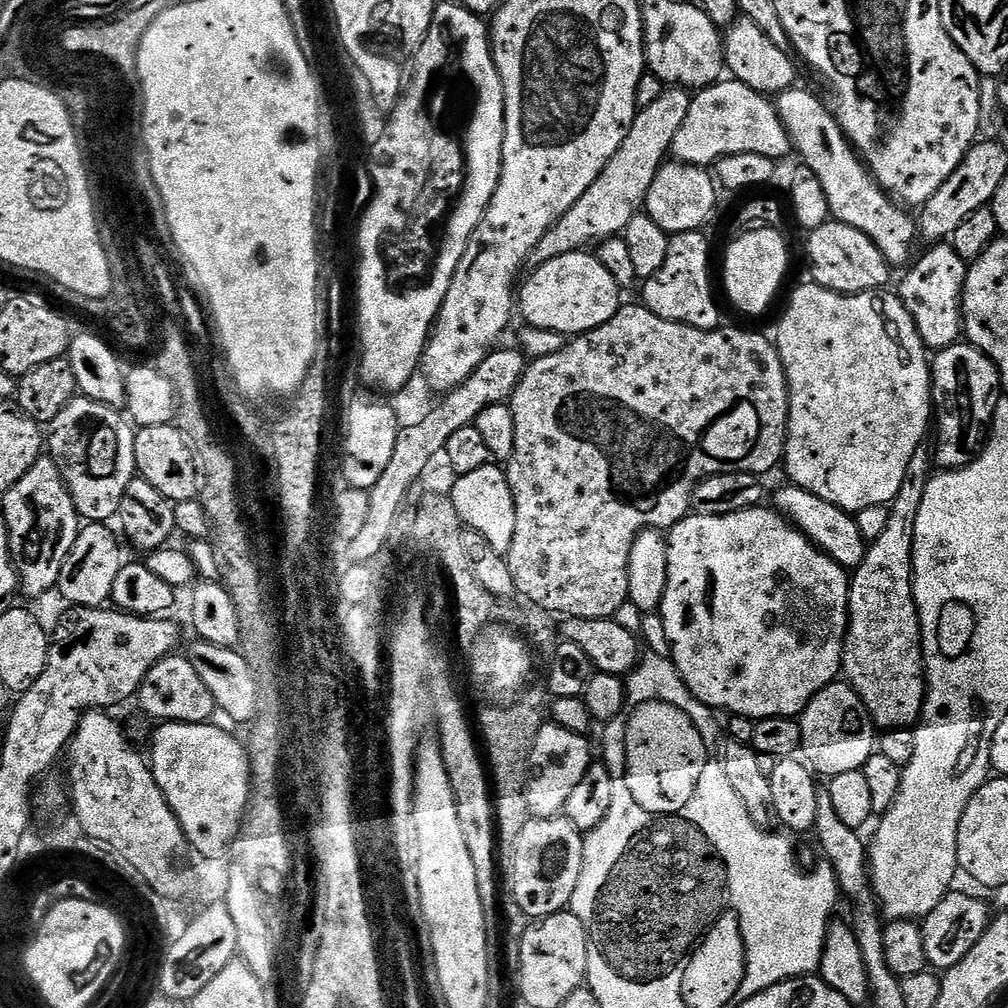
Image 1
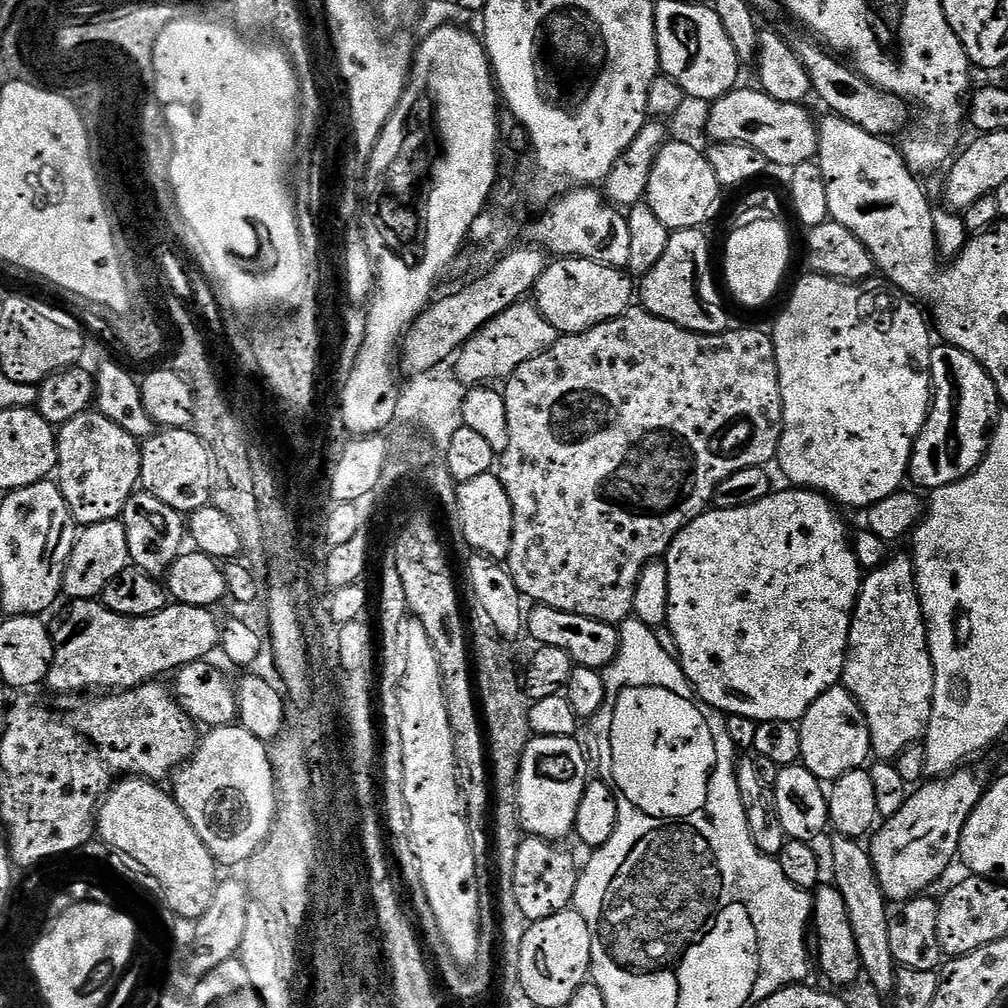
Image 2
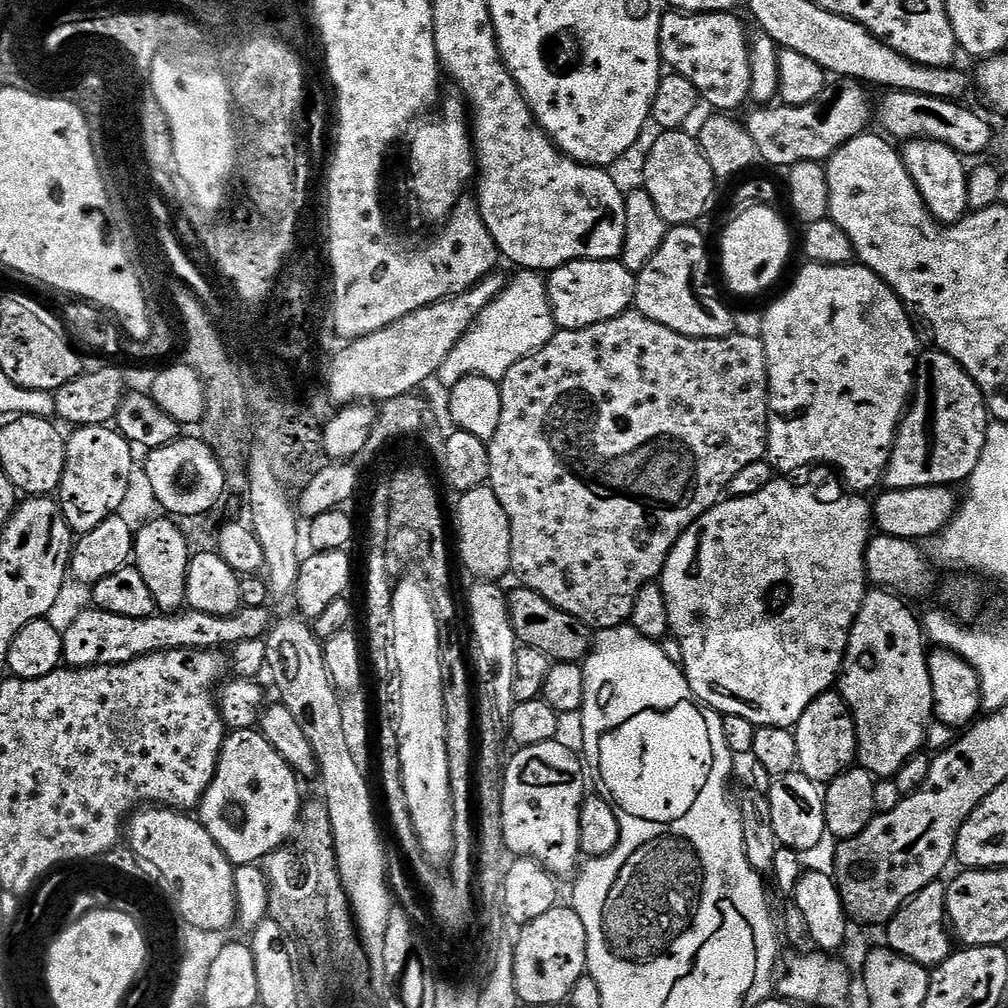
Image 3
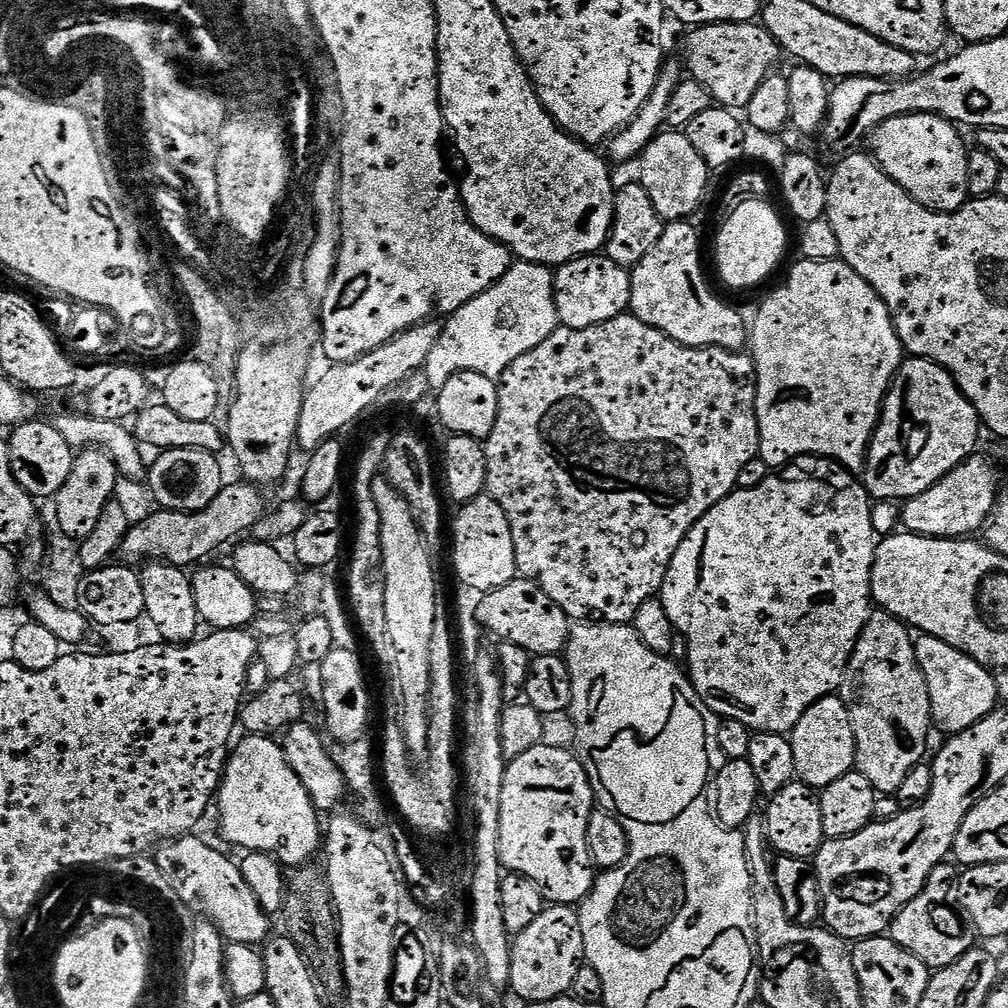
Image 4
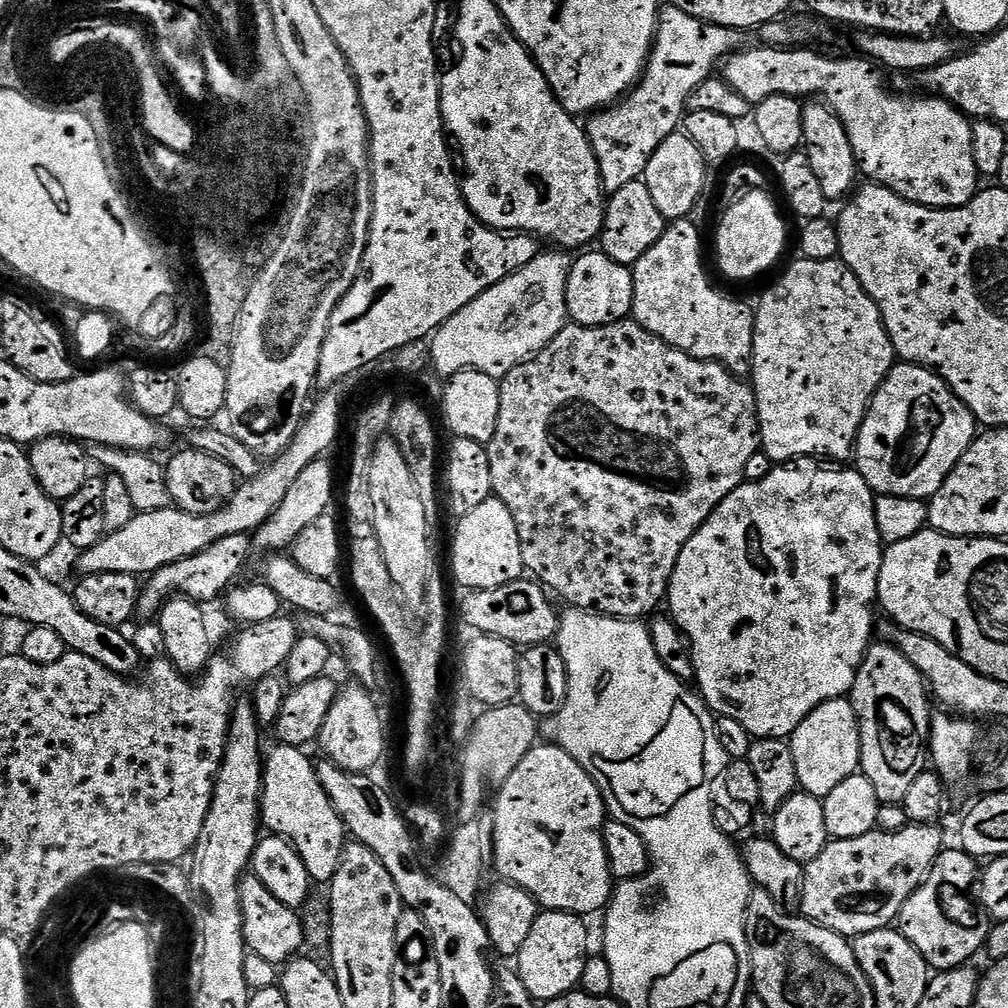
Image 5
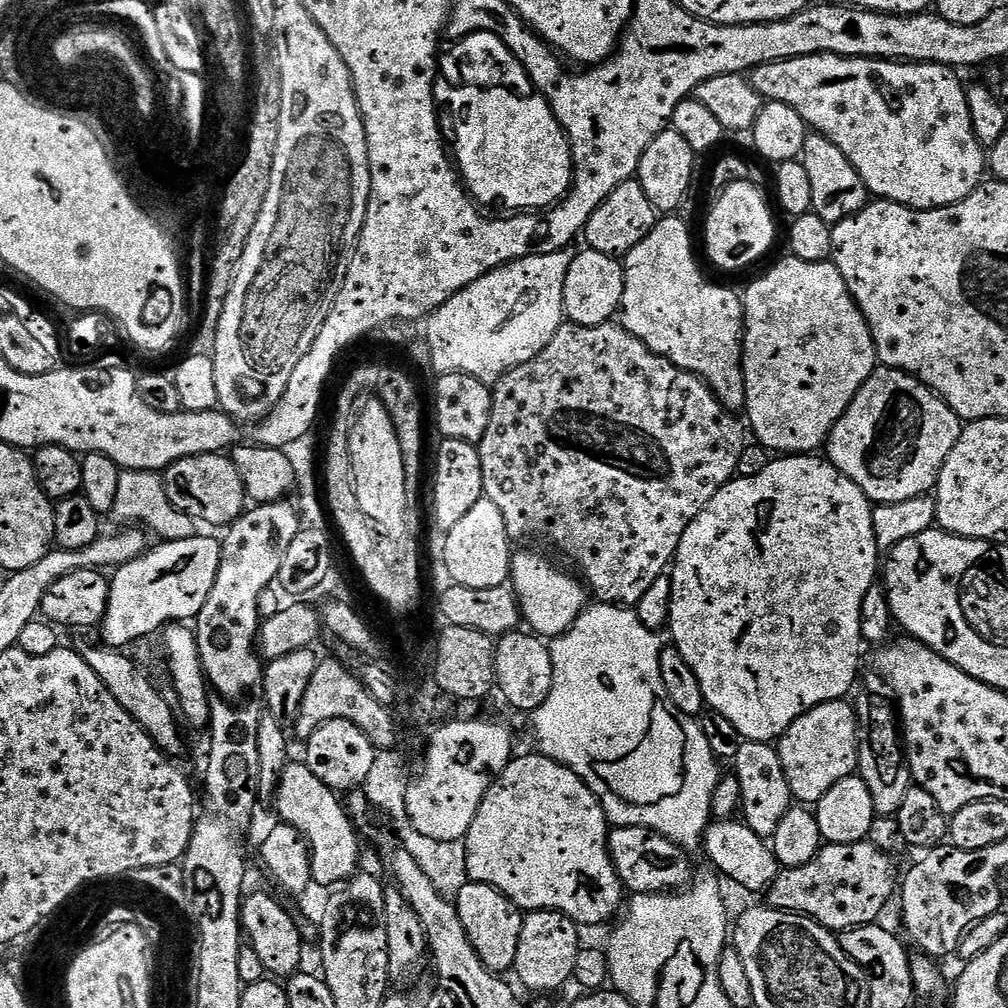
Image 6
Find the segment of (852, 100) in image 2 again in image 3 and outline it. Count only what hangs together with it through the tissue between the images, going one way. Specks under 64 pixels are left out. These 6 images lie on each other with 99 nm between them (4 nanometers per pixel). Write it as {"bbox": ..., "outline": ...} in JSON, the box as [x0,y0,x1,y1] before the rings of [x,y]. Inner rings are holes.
{"bbox":[874,91,994,158],"outline":[[[885,91],[884,96],[874,108],[874,116],[885,128],[893,141],[933,140],[950,146],[959,156],[971,158],[980,156],[991,144],[994,144],[994,128],[987,124],[976,112],[963,108],[963,103],[939,100],[933,96],[923,96],[917,92]],[[888,132],[889,133],[888,133]],[[892,136],[893,137],[892,137]],[[896,139],[896,140],[895,140]]]}

